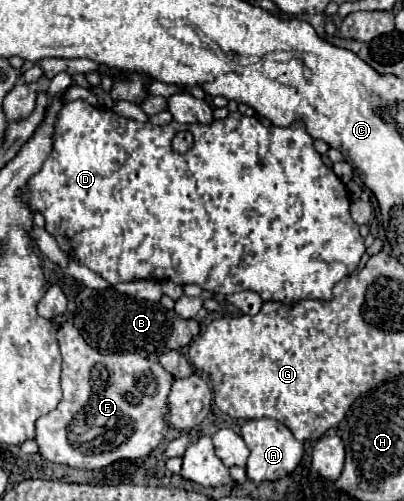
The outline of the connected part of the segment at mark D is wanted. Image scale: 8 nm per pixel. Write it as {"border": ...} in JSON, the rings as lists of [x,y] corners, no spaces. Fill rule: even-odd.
{"border":[[[74,100],[62,106],[56,118],[52,142],[54,142],[52,152],[44,160],[42,170],[26,182],[20,194],[28,198],[28,208],[32,212],[40,212],[44,216],[46,230],[56,238],[60,250],[66,252],[70,260],[90,268],[110,284],[134,282],[136,278],[152,278],[154,270],[150,268],[148,260],[154,254],[154,248],[160,248],[172,254],[174,270],[178,272],[174,282],[178,282],[180,286],[198,284],[202,290],[208,290],[214,294],[234,294],[234,292],[252,290],[252,292],[258,292],[264,302],[272,300],[284,306],[294,306],[296,302],[302,302],[302,300],[322,300],[322,302],[332,300],[334,284],[340,282],[344,276],[352,274],[364,254],[364,240],[358,232],[358,224],[350,216],[351,200],[348,190],[342,184],[342,180],[332,172],[332,168],[324,164],[322,156],[314,150],[312,146],[314,140],[306,132],[304,122],[292,122],[286,128],[278,128],[278,126],[266,128],[256,118],[248,118],[248,116],[242,116],[240,112],[232,112],[228,118],[214,120],[210,126],[204,126],[204,124],[186,126],[175,121],[166,126],[154,126],[150,122],[142,124],[142,122],[118,116],[116,112],[96,108],[86,100]],[[181,131],[190,131],[194,134],[194,146],[186,154],[176,154],[172,150],[172,138]]]}

